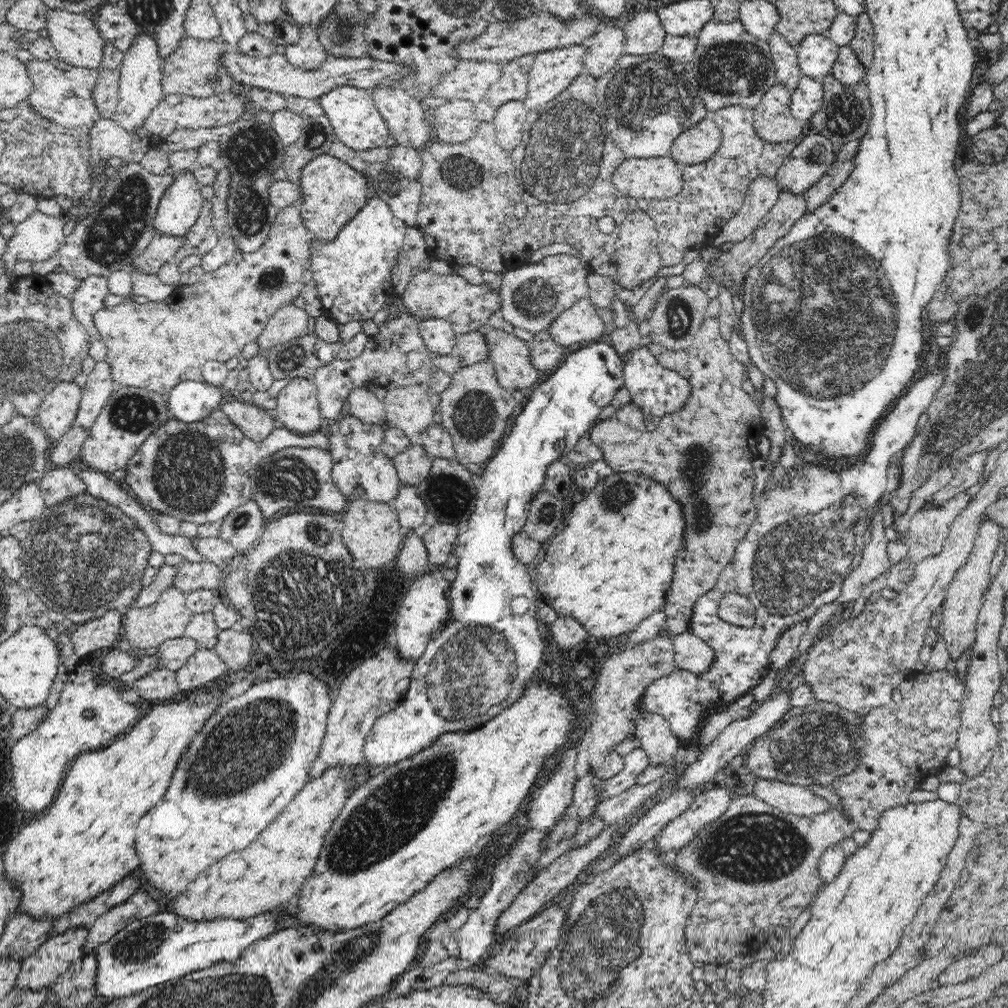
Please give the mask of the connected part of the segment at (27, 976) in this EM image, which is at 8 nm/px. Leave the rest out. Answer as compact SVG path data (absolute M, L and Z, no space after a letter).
M86 927L68 929L41 944L34 954L23 960L15 987L20 991L48 987L68 970L69 965L83 956L82 946L88 932Z

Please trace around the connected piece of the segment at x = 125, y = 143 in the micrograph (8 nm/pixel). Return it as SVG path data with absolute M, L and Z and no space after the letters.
M101 118L90 129L90 153L96 165L96 175L107 167L101 163L116 159L120 163L130 163L143 158L148 140L121 128L112 118Z

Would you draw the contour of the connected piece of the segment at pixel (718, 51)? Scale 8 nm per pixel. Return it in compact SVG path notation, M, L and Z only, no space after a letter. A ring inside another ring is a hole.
M713 18L696 37L698 44L691 60L695 92L706 101L708 111L718 111L736 104L755 106L766 91L777 84L769 43L748 34L739 18L726 23Z

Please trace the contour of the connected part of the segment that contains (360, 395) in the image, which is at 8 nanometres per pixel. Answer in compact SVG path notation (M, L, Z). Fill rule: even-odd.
M355 388L349 394L346 412L366 425L385 425L384 403L368 388Z

